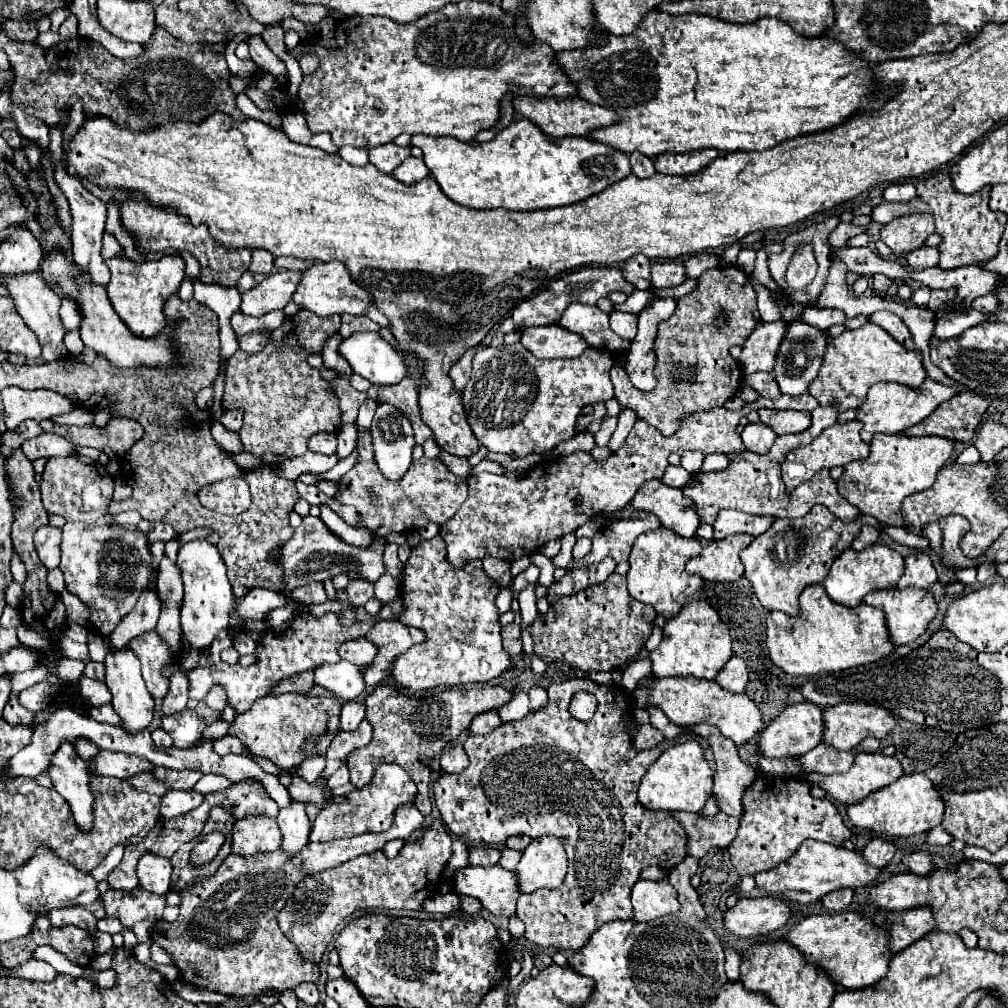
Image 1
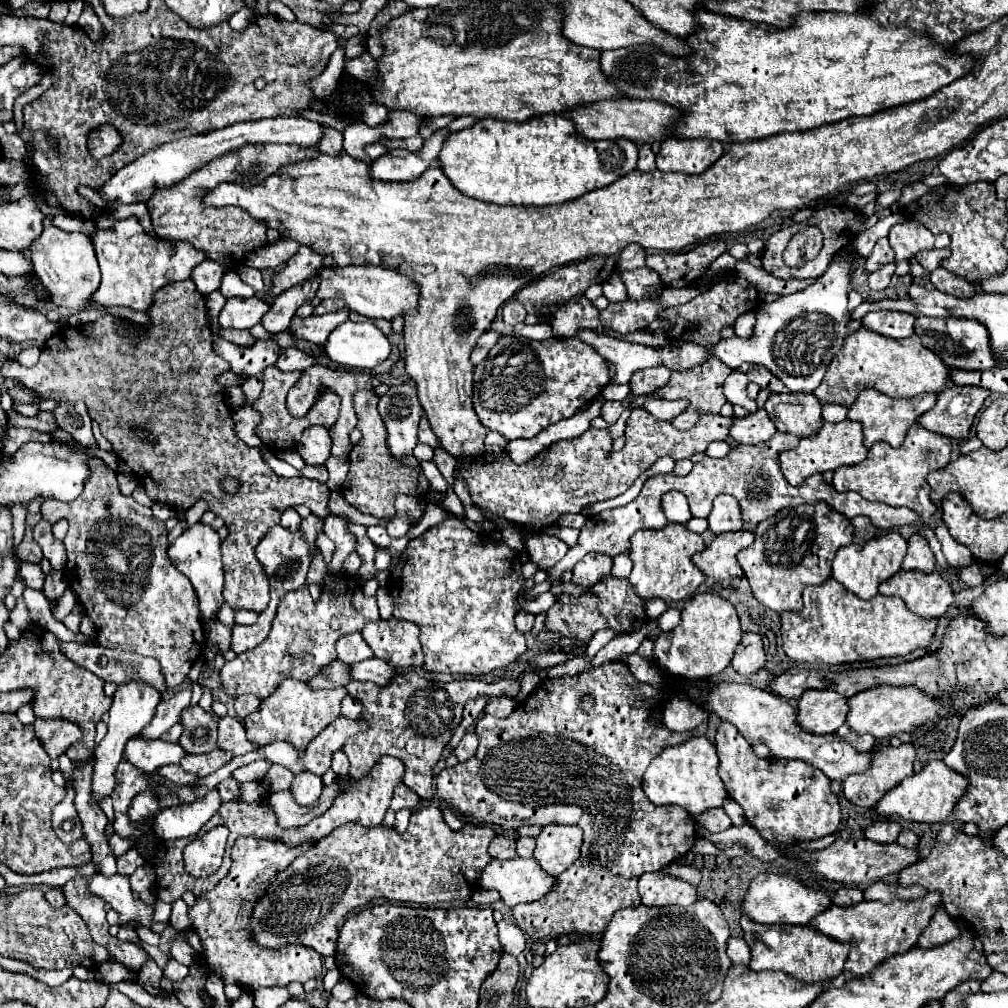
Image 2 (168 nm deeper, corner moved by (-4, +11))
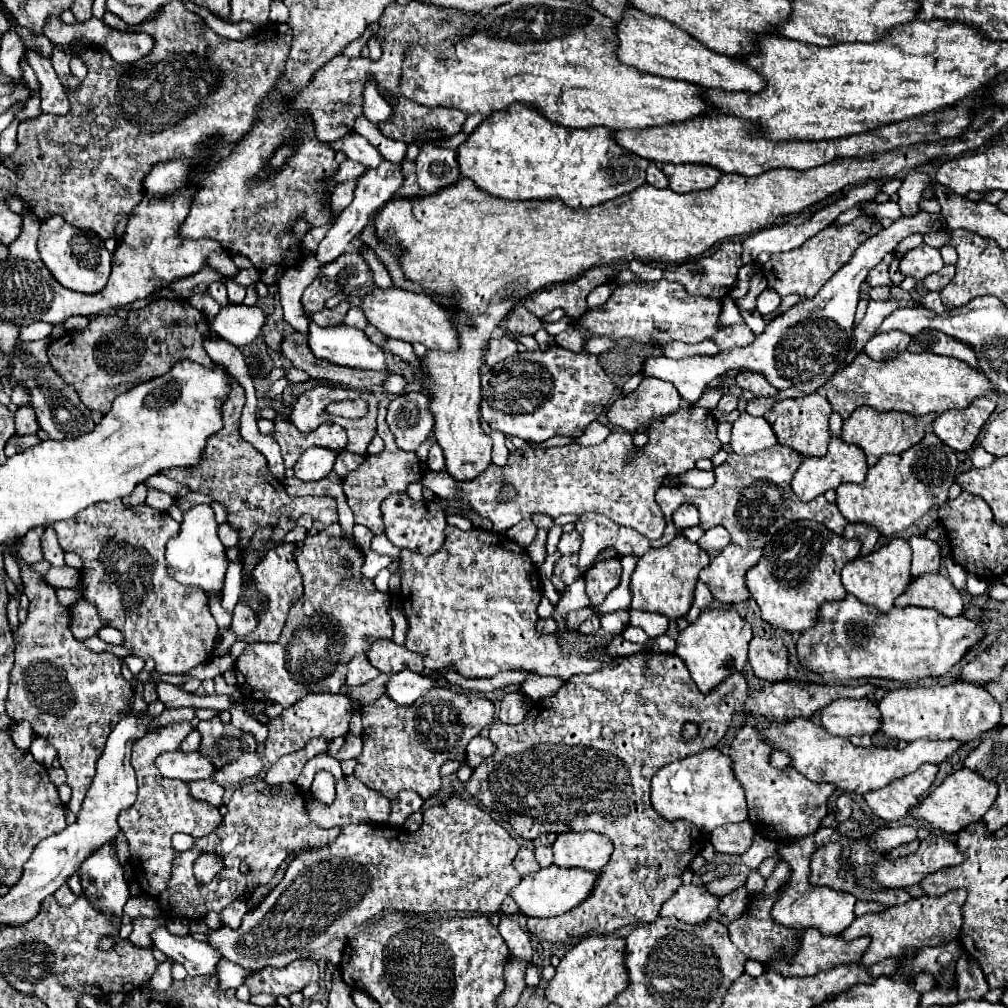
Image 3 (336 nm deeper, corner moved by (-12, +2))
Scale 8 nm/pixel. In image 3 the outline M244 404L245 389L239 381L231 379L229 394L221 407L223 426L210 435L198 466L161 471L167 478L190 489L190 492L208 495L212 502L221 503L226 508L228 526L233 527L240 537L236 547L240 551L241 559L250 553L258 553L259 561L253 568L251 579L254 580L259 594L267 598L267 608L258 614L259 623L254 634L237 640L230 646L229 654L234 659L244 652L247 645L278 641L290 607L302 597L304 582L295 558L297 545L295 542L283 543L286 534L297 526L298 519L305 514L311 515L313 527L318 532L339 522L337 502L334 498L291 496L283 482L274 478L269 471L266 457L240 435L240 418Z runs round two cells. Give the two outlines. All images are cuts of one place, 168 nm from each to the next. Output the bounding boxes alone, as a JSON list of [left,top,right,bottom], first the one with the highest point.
[[161,379,339,559],[229,542,304,659]]

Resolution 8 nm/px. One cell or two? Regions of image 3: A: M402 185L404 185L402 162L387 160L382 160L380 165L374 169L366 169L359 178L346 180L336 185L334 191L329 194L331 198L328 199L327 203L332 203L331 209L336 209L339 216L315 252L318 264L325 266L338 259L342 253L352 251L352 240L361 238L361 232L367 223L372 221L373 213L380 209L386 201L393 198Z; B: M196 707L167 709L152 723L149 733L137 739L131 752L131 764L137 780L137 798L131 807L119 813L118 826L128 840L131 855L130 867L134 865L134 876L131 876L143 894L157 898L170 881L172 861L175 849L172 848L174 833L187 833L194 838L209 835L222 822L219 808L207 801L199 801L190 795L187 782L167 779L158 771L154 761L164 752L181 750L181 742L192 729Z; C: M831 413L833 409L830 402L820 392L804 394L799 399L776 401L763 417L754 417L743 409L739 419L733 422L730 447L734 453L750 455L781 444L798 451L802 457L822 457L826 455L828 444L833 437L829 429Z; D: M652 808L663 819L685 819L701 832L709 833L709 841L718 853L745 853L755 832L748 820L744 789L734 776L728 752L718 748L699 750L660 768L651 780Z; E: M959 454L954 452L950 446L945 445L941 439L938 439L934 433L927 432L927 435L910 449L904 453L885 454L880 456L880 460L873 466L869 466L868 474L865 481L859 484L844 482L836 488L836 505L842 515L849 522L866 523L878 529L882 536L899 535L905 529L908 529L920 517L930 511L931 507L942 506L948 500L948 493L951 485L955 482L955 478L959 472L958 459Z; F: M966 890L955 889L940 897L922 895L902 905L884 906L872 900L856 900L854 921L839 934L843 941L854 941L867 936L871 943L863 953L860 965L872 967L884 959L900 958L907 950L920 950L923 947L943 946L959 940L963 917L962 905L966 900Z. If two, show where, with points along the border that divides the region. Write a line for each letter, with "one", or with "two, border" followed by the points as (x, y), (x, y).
A: two, border (358, 178), (351, 201), (339, 215)
B: two, border (189, 721), (184, 719), (167, 722), (150, 730)
C: two, border (763, 416), (773, 430), (778, 443)
D: two, border (747, 821), (721, 824), (709, 833)
E: one
F: two, border (886, 908), (870, 912), (855, 917)

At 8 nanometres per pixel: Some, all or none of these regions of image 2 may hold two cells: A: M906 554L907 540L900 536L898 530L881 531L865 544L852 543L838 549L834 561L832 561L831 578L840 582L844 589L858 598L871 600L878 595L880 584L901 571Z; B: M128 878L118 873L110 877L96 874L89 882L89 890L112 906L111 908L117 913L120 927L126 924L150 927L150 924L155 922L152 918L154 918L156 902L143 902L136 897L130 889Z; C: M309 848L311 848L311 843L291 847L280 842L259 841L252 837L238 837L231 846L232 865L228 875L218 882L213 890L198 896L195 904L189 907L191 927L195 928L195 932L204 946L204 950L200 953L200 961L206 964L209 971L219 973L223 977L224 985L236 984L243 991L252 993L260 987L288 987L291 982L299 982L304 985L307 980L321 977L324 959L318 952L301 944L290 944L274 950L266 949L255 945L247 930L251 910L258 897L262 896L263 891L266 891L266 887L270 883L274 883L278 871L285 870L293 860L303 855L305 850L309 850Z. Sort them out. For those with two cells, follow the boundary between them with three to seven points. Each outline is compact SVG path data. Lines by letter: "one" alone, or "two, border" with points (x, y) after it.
A: one
B: one
C: one

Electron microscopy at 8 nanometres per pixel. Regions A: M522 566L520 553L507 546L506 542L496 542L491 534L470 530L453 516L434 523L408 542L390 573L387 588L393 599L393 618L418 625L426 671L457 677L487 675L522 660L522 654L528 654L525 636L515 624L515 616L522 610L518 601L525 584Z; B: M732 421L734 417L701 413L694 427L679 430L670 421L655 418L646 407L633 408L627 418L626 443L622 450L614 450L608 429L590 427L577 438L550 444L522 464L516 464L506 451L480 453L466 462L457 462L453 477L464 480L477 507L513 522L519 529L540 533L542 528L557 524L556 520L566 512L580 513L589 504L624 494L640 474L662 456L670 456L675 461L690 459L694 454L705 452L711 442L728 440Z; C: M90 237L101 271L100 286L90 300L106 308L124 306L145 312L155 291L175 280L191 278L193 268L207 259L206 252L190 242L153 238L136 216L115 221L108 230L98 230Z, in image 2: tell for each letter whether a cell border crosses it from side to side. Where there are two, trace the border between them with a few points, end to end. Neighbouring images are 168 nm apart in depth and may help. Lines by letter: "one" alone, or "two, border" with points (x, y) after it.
A: one
B: one
C: one

